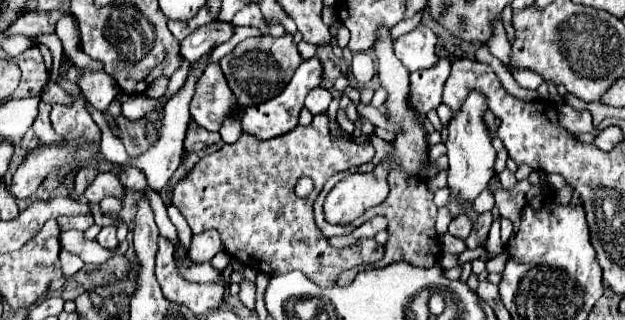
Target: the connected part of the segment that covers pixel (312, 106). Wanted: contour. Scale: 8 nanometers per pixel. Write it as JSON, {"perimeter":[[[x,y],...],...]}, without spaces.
{"perimeter":[[[313,88],[307,98],[305,98],[305,108],[311,112],[311,114],[323,114],[327,110],[327,106],[331,104],[333,96],[329,94],[329,90],[325,88]]]}

